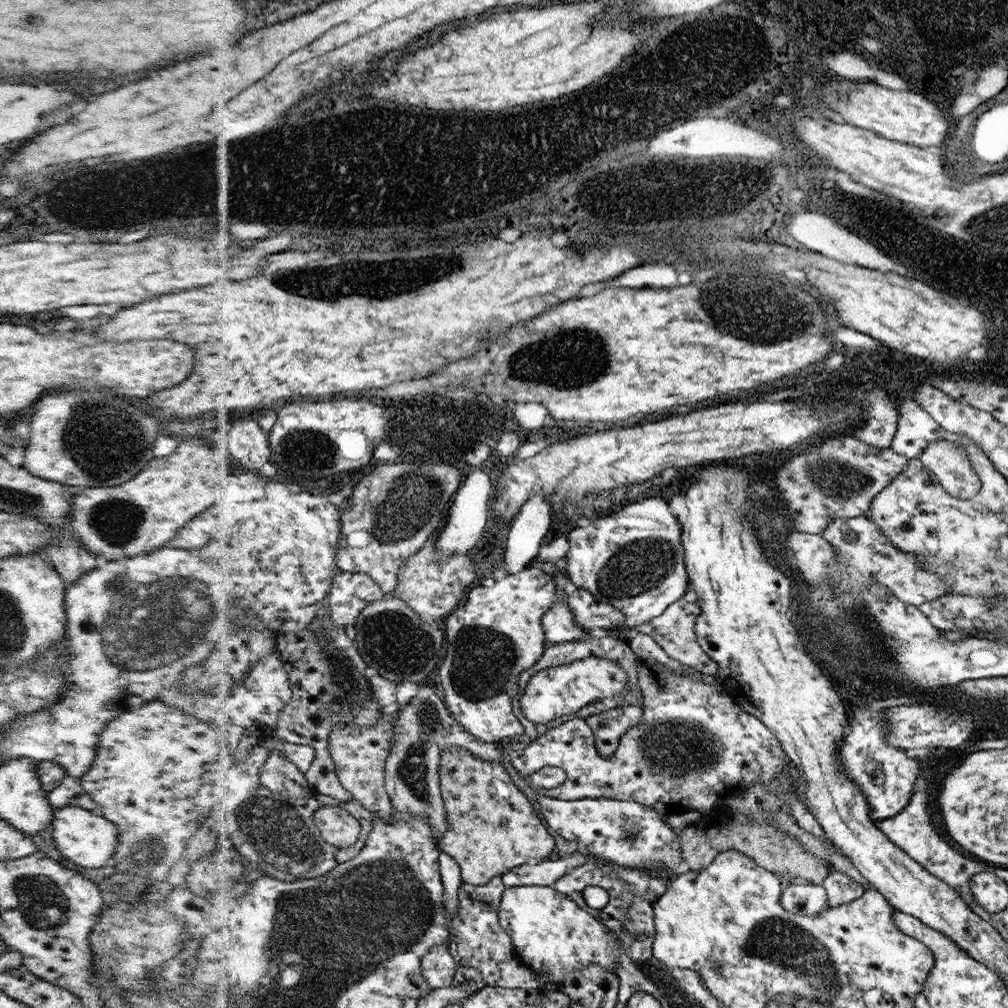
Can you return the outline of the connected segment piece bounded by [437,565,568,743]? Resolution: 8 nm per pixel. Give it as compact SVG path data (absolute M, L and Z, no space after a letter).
M530 565L516 574L506 575L492 587L482 585L469 590L461 607L450 614L444 624L447 626L447 656L438 674L445 689L445 702L454 718L466 728L475 739L487 743L499 743L506 736L520 736L522 724L513 714L512 696L518 694L518 678L522 672L541 661L548 646L543 625L544 614L555 602L567 602L567 594L558 594L557 582L539 567Z

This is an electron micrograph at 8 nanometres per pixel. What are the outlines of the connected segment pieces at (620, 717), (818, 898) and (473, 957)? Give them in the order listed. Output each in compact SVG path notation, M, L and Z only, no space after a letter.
M629 704L618 705L608 712L600 712L596 716L586 718L584 722L593 731L598 754L608 758L620 745L620 738L634 726L642 726L644 718L645 711L642 707Z
M785 884L781 902L794 914L818 914L828 908L826 889L821 884Z
M496 877L486 885L473 885L462 882L459 890L460 914L450 918L453 934L457 936L459 954L464 962L477 968L485 984L491 987L509 989L538 989L539 982L530 969L524 968L515 958L511 935L502 930L498 918L498 905L506 885L501 877Z

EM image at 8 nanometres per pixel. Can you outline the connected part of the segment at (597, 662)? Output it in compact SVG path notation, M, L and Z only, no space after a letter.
M589 657L576 660L570 665L546 668L530 678L526 694L519 700L524 717L533 723L550 725L556 718L577 713L580 708L596 699L630 693L627 675L614 661Z

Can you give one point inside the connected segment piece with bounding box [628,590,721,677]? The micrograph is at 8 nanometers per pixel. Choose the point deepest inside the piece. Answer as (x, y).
(675, 630)

